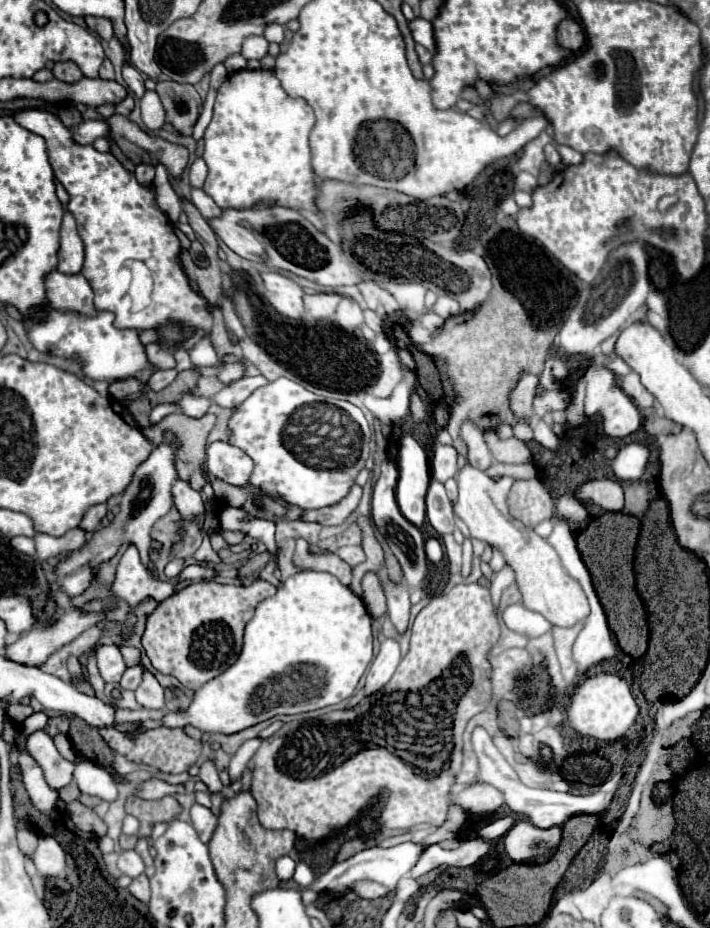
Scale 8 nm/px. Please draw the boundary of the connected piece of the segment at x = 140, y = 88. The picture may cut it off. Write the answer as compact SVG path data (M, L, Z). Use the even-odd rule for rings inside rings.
M124 64L124 66L122 66L122 76L124 76L124 82L126 82L128 90L134 92L136 98L142 98L144 92L146 92L142 74L140 74L138 70L134 70L134 66L126 66L126 64Z

